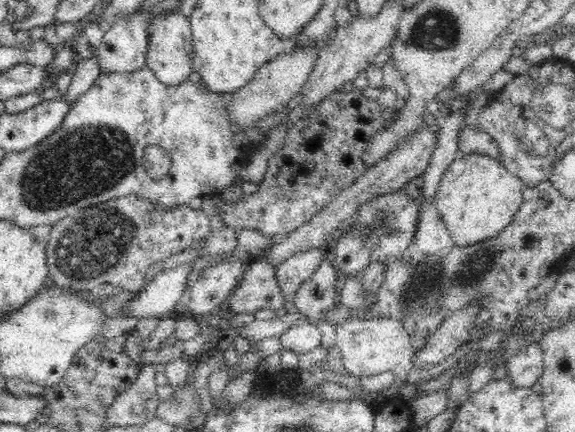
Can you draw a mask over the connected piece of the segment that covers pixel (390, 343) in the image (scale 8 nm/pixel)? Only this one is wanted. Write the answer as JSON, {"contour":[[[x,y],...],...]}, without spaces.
{"contour":[[[374,318],[366,321],[350,321],[335,324],[335,345],[342,354],[342,365],[347,375],[374,376],[391,371],[398,381],[406,381],[413,367],[413,349],[409,334],[401,320]]]}

